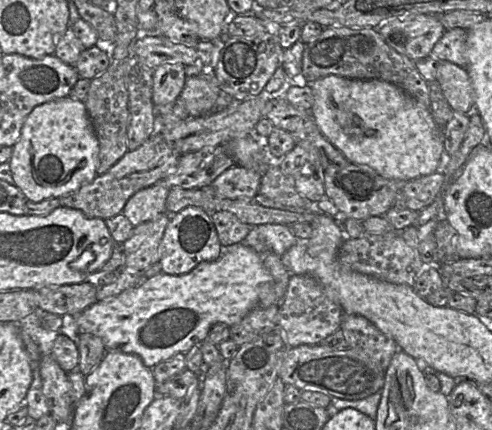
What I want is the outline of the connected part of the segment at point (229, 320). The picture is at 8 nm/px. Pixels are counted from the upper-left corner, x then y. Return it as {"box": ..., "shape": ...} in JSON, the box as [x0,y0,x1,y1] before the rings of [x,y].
{"box":[76,243,273,369],"shape":[[[237,243],[227,247],[226,251],[223,252],[218,259],[214,261],[201,262],[186,274],[169,275],[161,272],[152,277],[141,280],[137,285],[124,290],[114,297],[94,302],[76,316],[78,334],[90,333],[98,336],[103,340],[107,350],[116,350],[127,354],[137,355],[141,358],[146,367],[152,369],[158,363],[171,358],[177,353],[186,353],[193,346],[199,345],[201,342],[206,340],[212,325],[216,323],[224,323],[231,327],[237,324],[252,308],[257,305],[259,287],[264,283],[272,283],[273,278],[265,268],[262,256],[253,248],[245,245],[244,243]]]}

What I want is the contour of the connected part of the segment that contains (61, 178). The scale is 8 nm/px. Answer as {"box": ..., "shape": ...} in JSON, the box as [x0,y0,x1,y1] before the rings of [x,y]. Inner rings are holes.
{"box":[9,98,99,200],"shape":[[[55,98],[37,105],[25,118],[9,160],[15,184],[27,200],[61,197],[97,175],[99,141],[83,101]]]}

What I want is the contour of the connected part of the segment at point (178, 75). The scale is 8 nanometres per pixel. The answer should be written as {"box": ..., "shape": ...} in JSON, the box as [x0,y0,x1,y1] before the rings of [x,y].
{"box":[152,63,185,114],"shape":[[[182,63],[163,64],[153,71],[152,101],[156,114],[168,114],[185,85]]]}

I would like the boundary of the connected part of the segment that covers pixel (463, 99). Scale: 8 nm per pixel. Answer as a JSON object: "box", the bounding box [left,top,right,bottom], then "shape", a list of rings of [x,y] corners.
{"box":[437,61,474,114],"shape":[[[439,61],[437,81],[454,111],[466,114],[474,107],[474,90],[466,68]]]}

